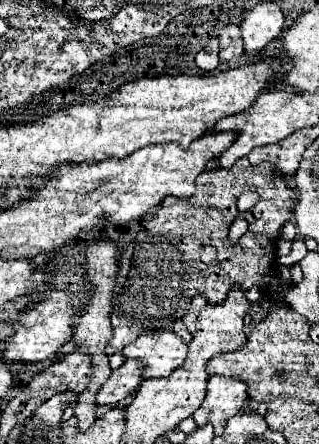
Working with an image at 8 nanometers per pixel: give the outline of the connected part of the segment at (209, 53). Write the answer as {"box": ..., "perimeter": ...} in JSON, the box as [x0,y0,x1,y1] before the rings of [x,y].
{"box":[196,39,218,71],"perimeter":[[[212,39],[204,49],[196,53],[196,65],[202,71],[214,71],[218,67],[218,39]]]}

